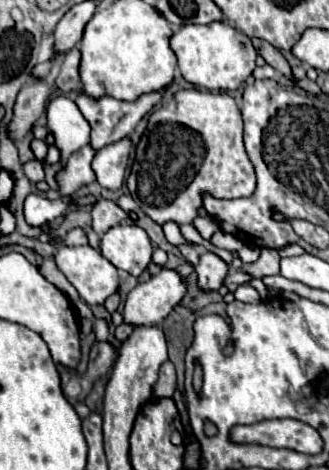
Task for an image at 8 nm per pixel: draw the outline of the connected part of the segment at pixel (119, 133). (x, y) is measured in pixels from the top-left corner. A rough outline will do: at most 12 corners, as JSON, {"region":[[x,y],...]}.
{"region":[[166,89],[136,101],[80,93],[74,103],[102,149],[130,135]]}

